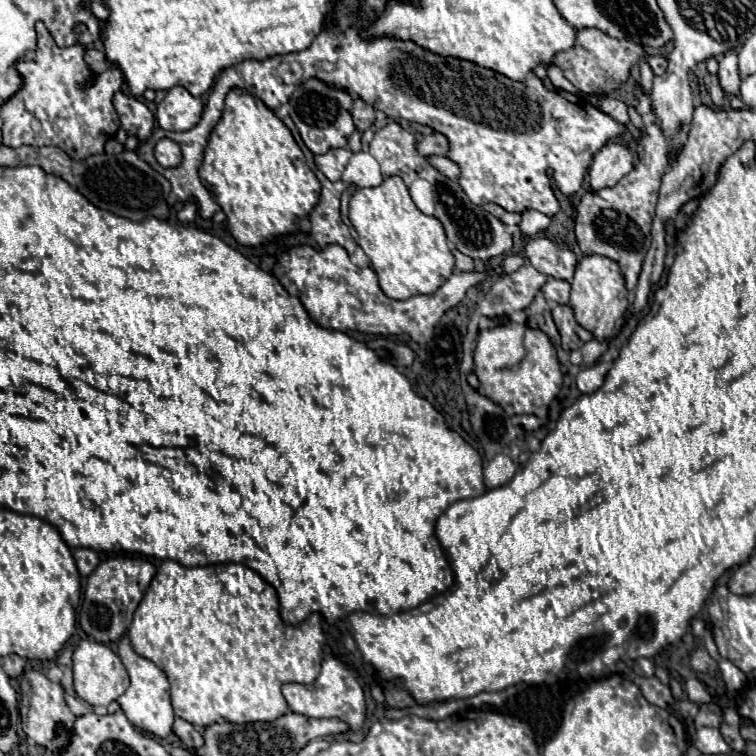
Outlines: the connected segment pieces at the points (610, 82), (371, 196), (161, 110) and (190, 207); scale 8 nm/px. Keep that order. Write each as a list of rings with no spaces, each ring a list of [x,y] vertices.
[[[581,28],[575,32],[577,32],[575,46],[565,52],[557,52],[553,58],[553,64],[559,66],[565,72],[567,80],[583,94],[597,94],[597,96],[609,94],[611,90],[615,90],[621,82],[629,78],[631,66],[637,64],[639,58],[645,54],[639,44],[611,38],[597,28]]]
[[[389,176],[377,188],[355,190],[349,204],[349,220],[357,230],[357,244],[371,260],[381,290],[393,300],[409,300],[419,294],[435,294],[451,278],[455,258],[447,248],[443,226],[425,216],[413,204],[399,176]]]
[[[173,86],[157,106],[157,122],[163,130],[191,130],[203,114],[203,102],[183,86]]]
[[[189,202],[189,204],[185,204],[185,206],[177,212],[177,218],[179,218],[181,222],[185,222],[185,224],[191,224],[191,222],[195,220],[195,214],[197,214],[197,206],[195,206],[193,202]]]

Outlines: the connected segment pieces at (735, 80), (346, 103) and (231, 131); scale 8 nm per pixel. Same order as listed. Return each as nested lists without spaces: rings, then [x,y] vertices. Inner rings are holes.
[[[727,52],[721,56],[721,60],[719,60],[719,82],[727,94],[735,94],[739,90],[741,76],[739,76],[735,52]]]
[[[309,78],[295,88],[295,92],[289,100],[289,106],[291,106],[289,116],[295,122],[305,146],[313,154],[323,154],[329,148],[347,146],[347,138],[355,130],[355,124],[351,118],[351,104],[353,104],[353,100],[347,90],[331,86],[319,78]]]
[[[233,88],[225,98],[225,110],[219,124],[213,128],[209,136],[209,144],[205,148],[203,168],[203,184],[213,194],[215,202],[227,216],[229,230],[233,238],[243,246],[263,246],[269,240],[293,234],[295,222],[301,218],[309,218],[311,210],[319,204],[321,184],[305,164],[305,156],[291,136],[289,128],[251,92]]]

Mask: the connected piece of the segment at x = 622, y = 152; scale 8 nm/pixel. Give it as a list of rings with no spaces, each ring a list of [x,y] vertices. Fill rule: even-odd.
[[[621,138],[609,140],[595,156],[589,168],[589,184],[593,190],[617,184],[633,170],[633,154]]]

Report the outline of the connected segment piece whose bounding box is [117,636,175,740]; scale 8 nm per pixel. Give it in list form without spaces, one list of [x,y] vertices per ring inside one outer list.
[[[125,636],[123,640],[119,640],[119,658],[123,662],[123,666],[129,672],[131,678],[131,686],[123,692],[123,696],[119,696],[119,706],[125,712],[125,716],[131,720],[133,726],[137,726],[139,730],[151,734],[153,738],[169,738],[173,734],[173,706],[171,706],[171,696],[169,696],[169,680],[165,676],[163,670],[159,670],[151,660],[141,658],[133,652],[129,638]]]

